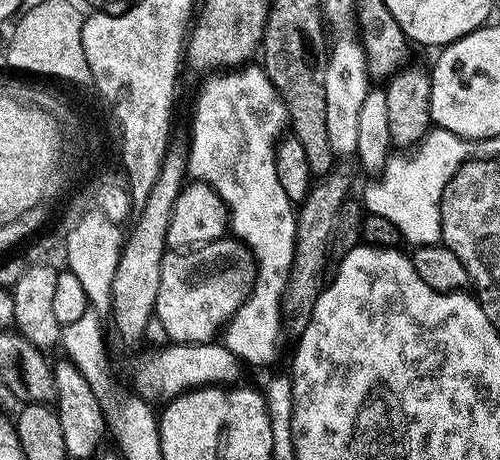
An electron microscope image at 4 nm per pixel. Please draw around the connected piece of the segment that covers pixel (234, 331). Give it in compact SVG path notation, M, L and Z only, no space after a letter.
M249 63L244 67L238 67L232 71L221 71L216 75L210 76L209 81L197 93L197 102L193 105L193 142L189 145L189 153L187 152L187 173L194 182L207 184L215 190L229 212L229 222L231 233L236 240L242 245L249 246L257 266L257 277L253 281L251 295L246 299L245 305L240 309L233 318L229 320L229 324L223 330L223 344L225 348L231 350L234 355L246 365L273 365L277 361L277 356L281 353L281 337L283 338L283 320L282 320L282 301L287 291L289 276L293 271L295 263L295 251L297 250L297 214L291 199L287 199L287 191L283 191L283 183L279 183L279 167L277 166L277 150L279 142L282 140L283 134L289 125L289 112L285 106L285 100L279 95L279 91L275 91L275 87L271 83L271 79L265 73L264 68L257 63Z

